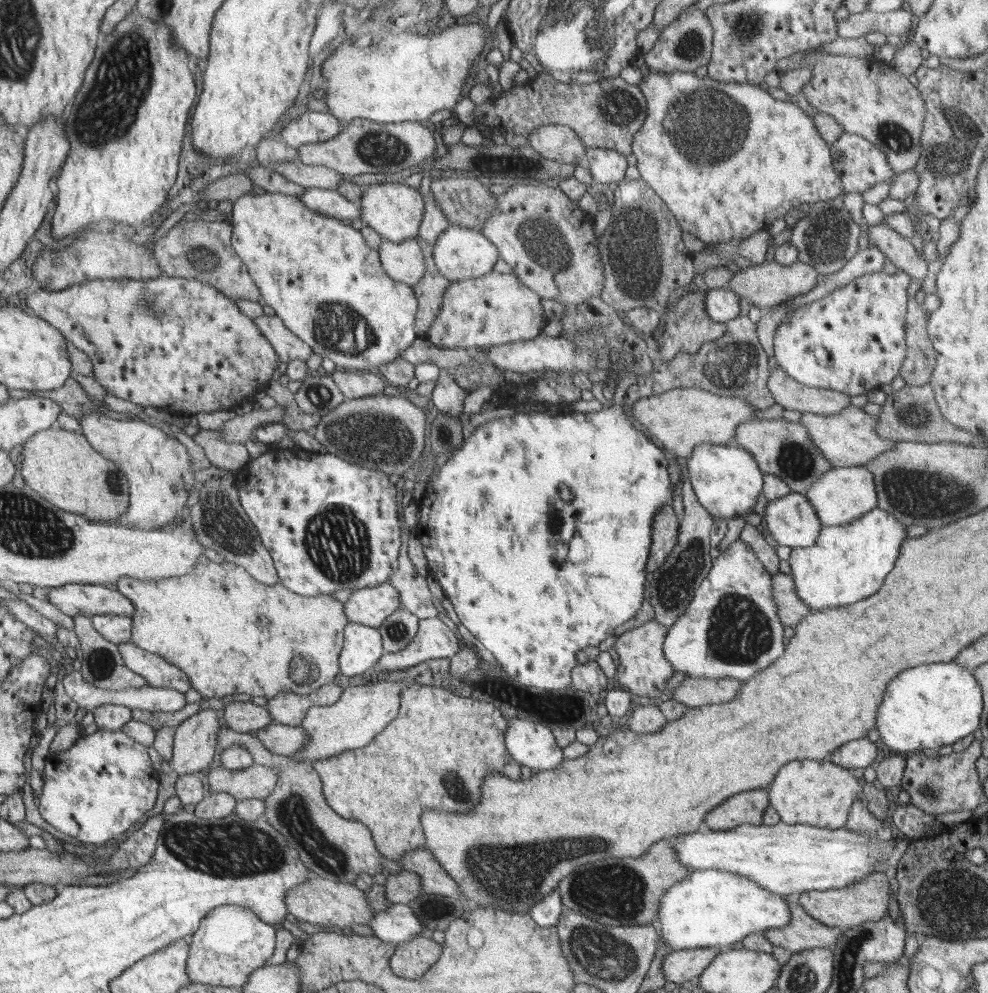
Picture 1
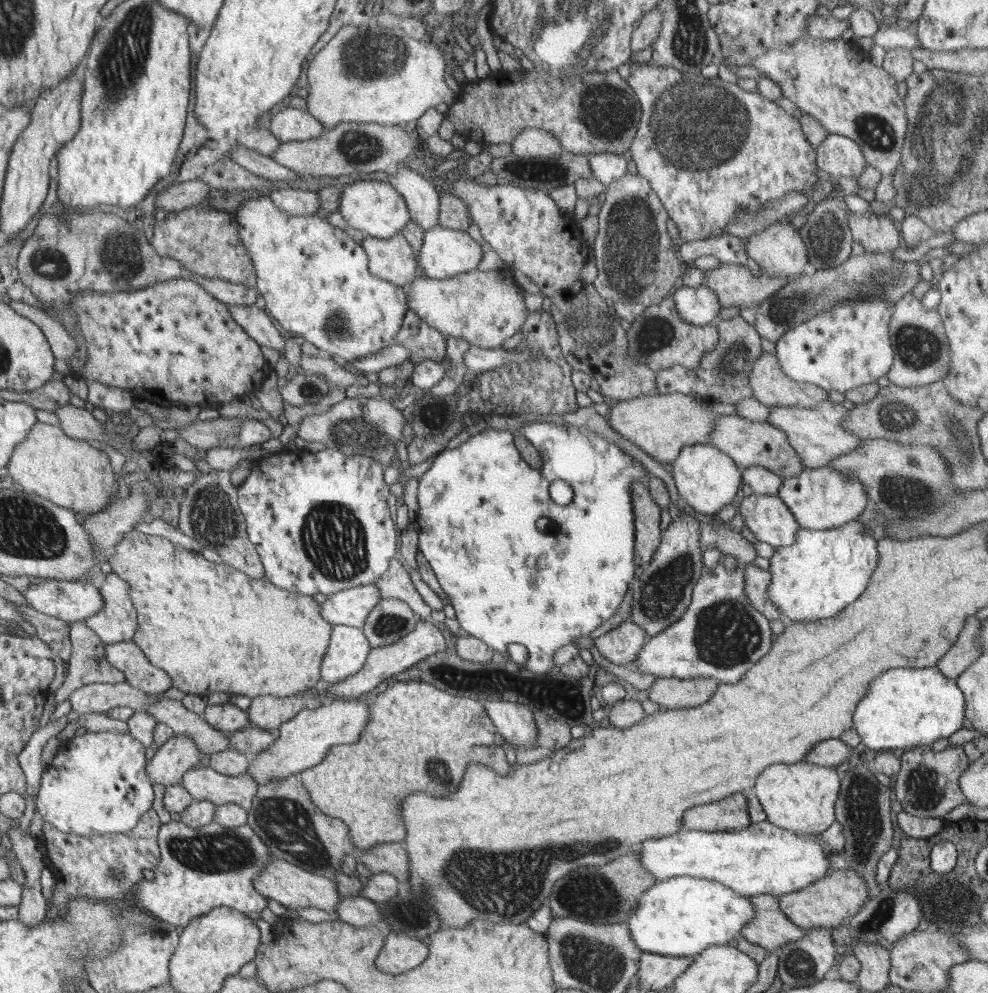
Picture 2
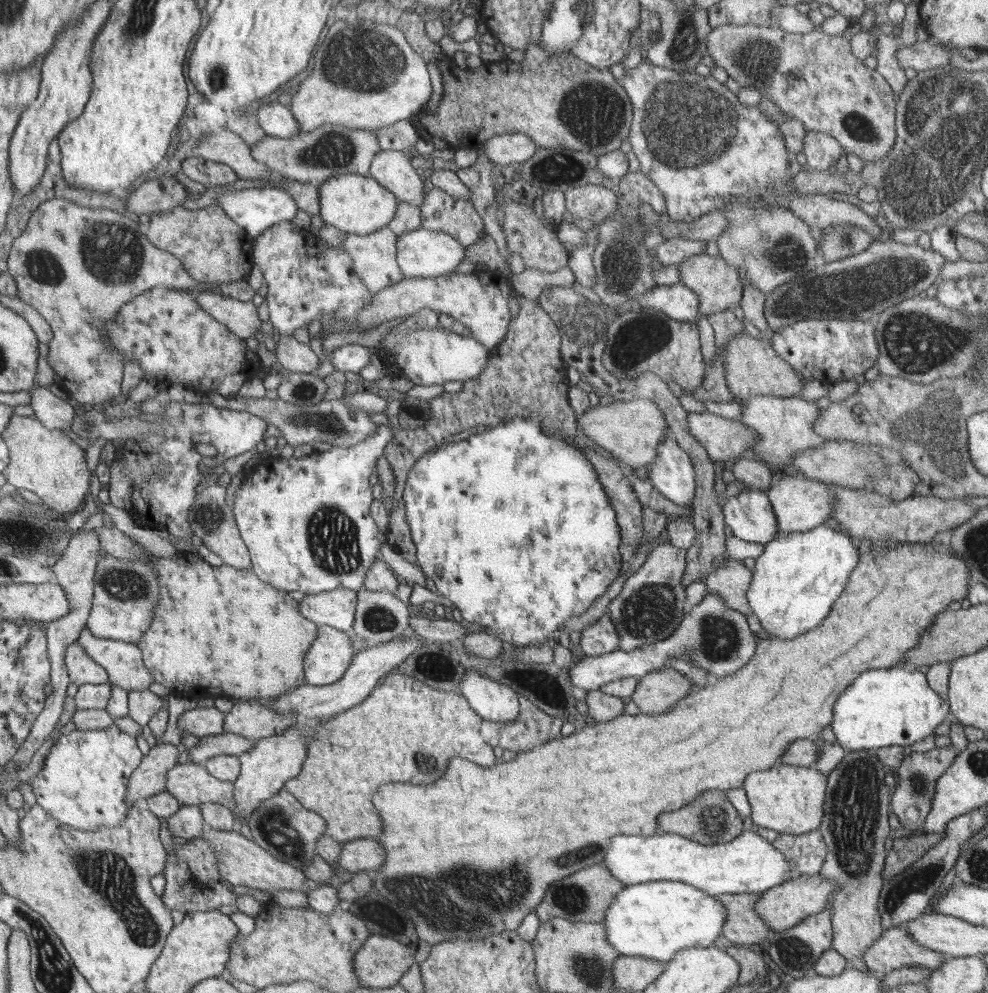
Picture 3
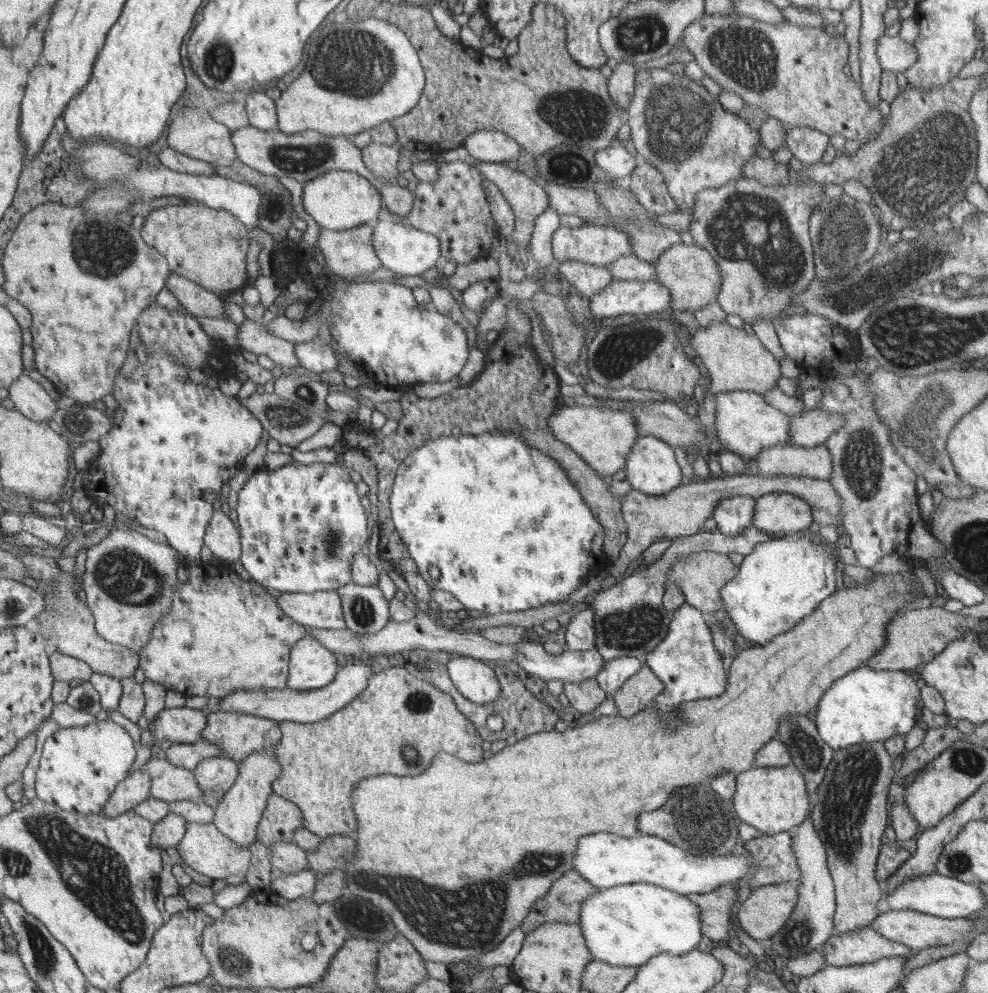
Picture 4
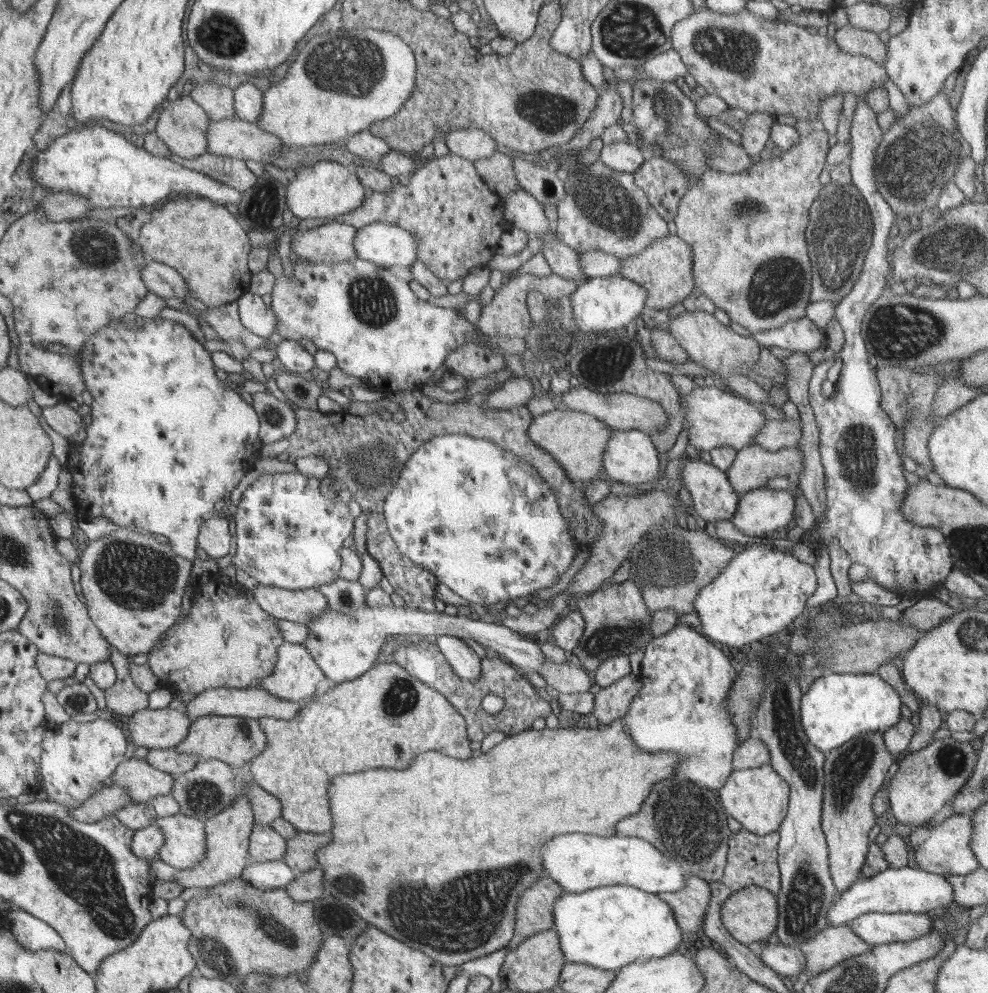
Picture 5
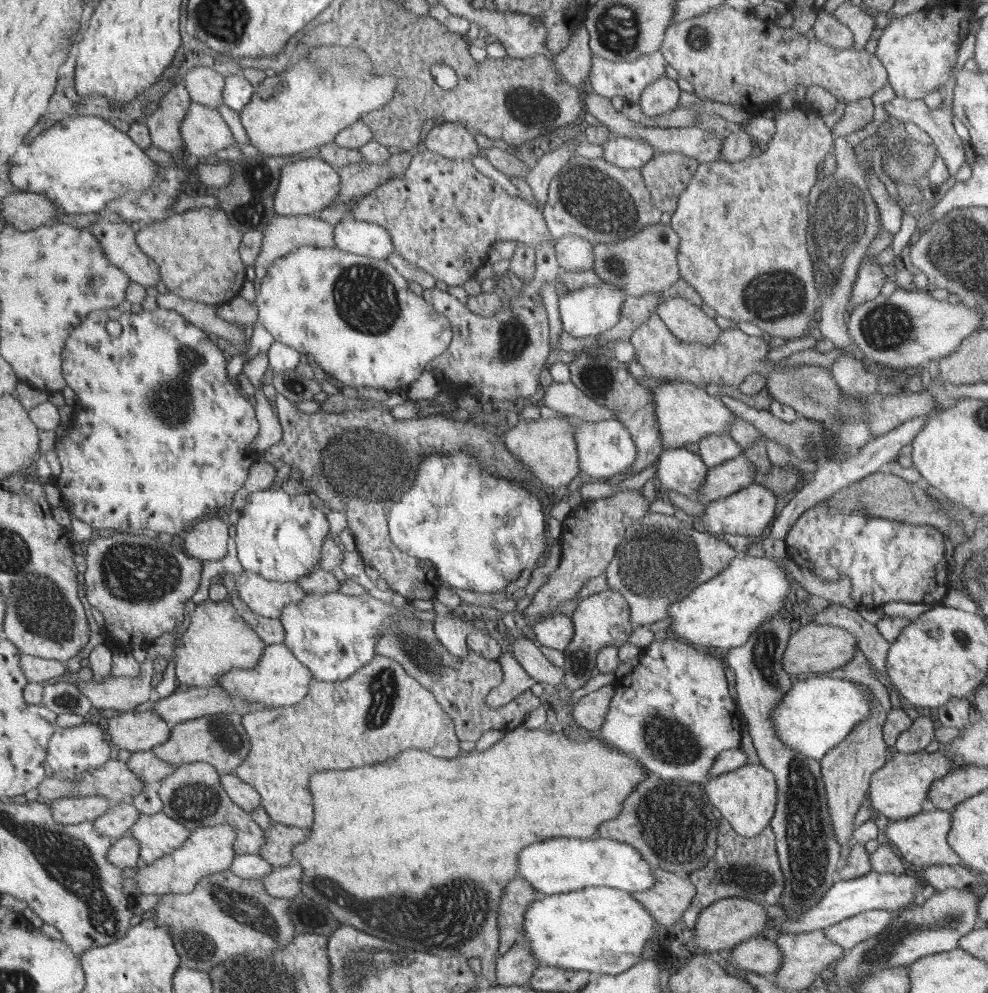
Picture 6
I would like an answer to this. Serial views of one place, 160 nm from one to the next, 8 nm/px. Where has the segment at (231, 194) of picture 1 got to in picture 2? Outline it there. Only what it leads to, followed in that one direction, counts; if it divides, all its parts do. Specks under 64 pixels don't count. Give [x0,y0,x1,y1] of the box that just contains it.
[157,178,210,212]

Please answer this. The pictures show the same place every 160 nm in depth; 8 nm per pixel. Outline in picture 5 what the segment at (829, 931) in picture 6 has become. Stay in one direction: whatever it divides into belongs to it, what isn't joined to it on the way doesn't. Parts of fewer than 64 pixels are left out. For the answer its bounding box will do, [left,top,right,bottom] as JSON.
[848,913,937,945]

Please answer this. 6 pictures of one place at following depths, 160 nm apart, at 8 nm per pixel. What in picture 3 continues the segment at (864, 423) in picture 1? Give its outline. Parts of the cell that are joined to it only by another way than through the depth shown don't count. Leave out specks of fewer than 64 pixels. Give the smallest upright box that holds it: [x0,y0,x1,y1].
[738,396,828,468]

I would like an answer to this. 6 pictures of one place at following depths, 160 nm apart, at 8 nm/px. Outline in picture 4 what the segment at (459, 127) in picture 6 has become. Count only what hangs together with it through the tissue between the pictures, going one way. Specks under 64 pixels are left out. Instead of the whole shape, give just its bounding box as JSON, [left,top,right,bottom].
[462,127,522,162]

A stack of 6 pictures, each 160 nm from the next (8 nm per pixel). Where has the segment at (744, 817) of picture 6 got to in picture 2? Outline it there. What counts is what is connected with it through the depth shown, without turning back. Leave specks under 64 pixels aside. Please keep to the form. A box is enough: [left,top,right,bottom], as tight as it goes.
[753,761,841,835]

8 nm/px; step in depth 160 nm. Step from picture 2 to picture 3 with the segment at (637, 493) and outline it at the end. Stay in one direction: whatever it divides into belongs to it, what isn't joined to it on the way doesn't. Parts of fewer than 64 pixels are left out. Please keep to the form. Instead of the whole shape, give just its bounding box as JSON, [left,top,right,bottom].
[587,452,644,561]

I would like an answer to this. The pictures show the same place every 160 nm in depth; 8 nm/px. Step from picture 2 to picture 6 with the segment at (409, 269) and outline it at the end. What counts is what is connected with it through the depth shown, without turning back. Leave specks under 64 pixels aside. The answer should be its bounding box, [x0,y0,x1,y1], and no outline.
[252,214,336,280]

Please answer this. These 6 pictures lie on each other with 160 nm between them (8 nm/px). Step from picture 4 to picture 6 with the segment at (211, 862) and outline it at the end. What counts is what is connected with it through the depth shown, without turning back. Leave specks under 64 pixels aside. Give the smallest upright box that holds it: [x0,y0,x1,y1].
[127,811,191,865]

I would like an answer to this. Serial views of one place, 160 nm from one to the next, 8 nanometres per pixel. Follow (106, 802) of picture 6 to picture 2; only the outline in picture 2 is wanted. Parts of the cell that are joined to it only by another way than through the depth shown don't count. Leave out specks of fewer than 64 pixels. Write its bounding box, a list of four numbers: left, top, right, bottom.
[146,735,200,785]

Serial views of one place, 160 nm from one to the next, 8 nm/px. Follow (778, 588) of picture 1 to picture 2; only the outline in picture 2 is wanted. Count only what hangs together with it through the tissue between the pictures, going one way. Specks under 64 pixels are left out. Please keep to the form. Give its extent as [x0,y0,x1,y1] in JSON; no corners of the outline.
[744,563,781,621]

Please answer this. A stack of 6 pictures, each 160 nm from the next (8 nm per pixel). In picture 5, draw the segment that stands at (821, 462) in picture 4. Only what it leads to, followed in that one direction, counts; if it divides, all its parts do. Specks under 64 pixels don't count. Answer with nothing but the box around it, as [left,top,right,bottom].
[726,444,803,495]

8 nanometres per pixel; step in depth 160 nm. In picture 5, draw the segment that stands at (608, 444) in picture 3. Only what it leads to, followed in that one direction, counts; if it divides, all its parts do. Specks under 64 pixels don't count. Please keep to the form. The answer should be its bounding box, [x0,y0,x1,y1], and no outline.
[527,409,614,484]

